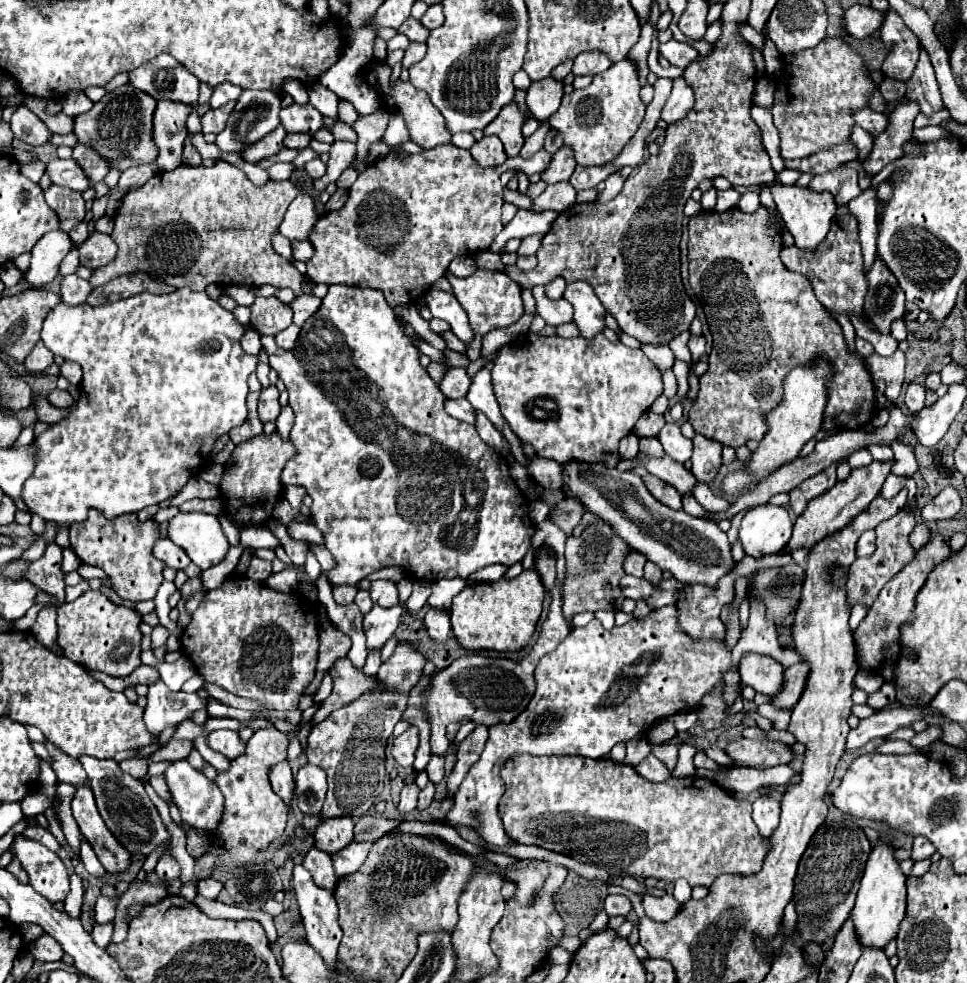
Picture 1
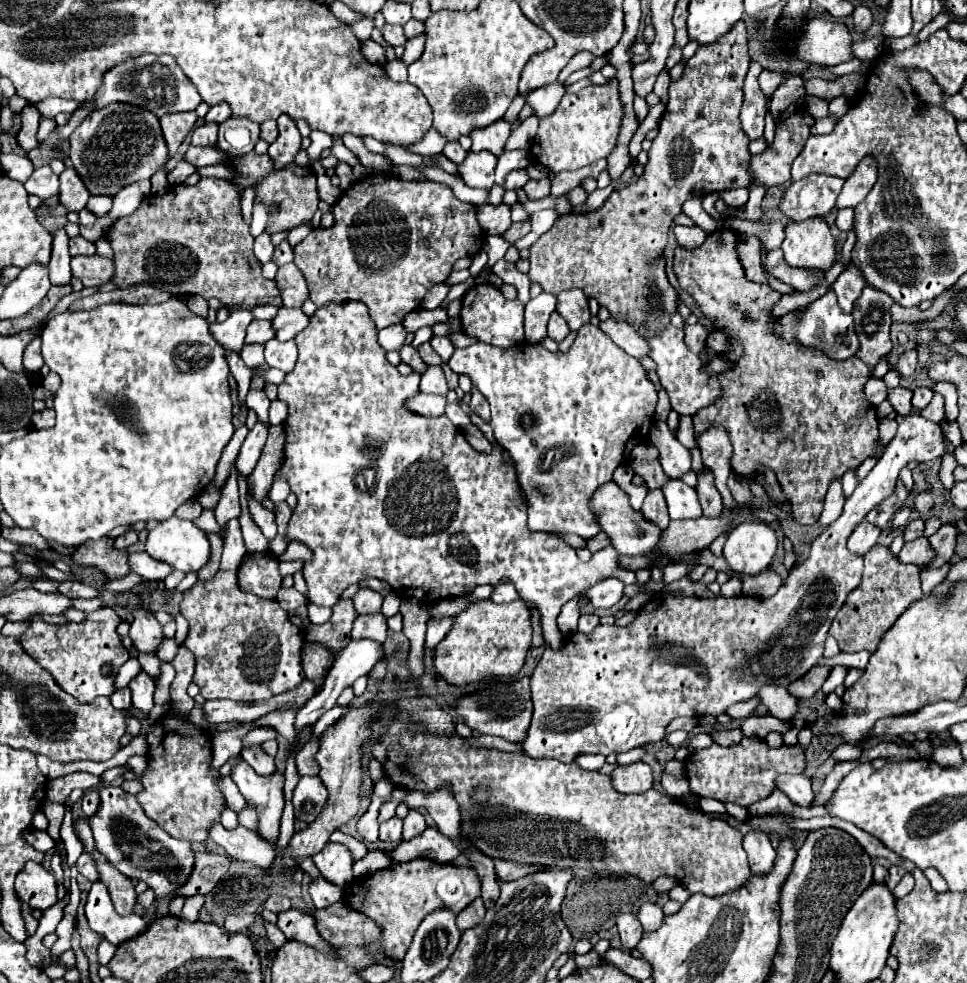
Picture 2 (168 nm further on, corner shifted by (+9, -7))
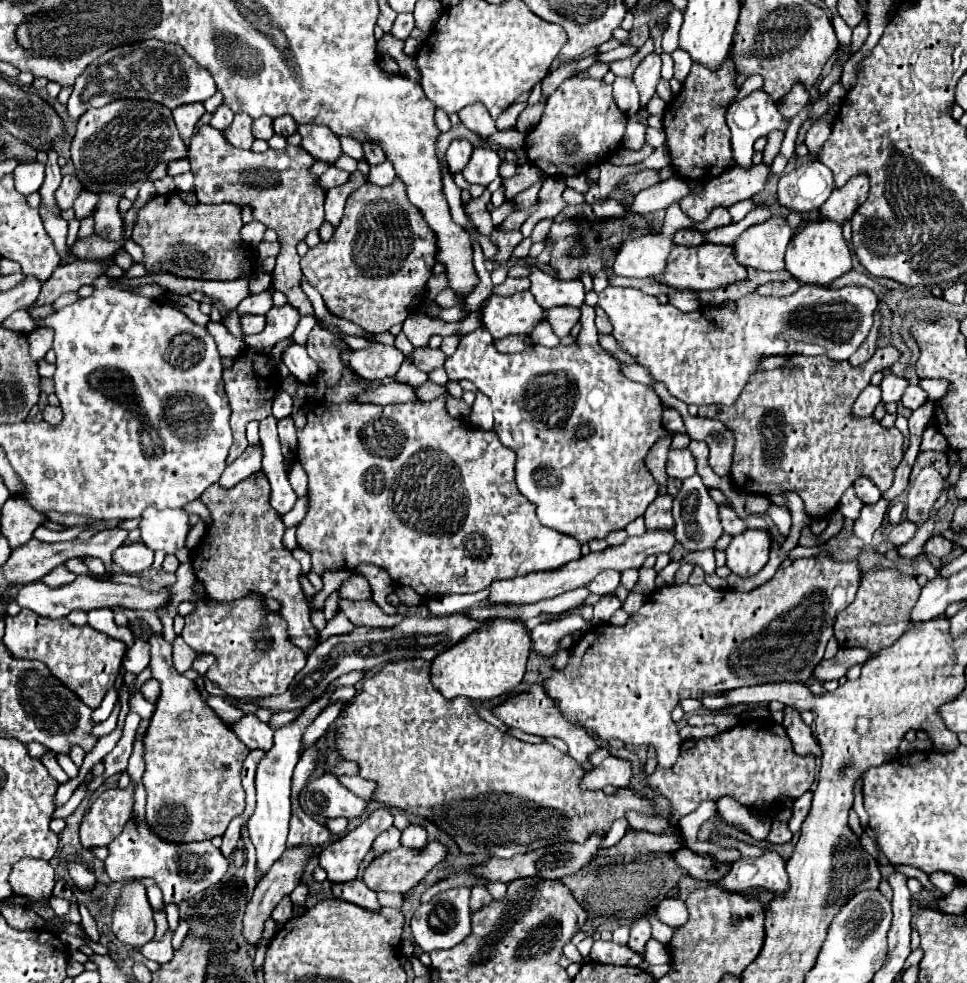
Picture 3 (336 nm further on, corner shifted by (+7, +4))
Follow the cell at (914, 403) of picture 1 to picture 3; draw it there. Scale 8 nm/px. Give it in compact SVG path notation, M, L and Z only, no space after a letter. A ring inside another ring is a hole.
M888 374L882 378L880 382L880 390L882 390L882 402L898 402L906 390L908 382L906 378L900 378L900 376L894 376L894 374Z

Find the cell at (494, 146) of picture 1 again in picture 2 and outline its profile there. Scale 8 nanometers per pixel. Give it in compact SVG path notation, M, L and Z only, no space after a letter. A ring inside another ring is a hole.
M468 151L466 159L458 165L458 173L462 175L462 181L468 187L478 189L490 189L494 185L494 167L498 159L488 151Z

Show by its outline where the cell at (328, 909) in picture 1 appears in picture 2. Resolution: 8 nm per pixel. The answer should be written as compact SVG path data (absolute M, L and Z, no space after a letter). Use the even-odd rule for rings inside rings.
M212 823L212 827L208 829L208 837L220 847L224 847L226 853L238 861L248 861L262 869L274 865L274 845L244 827L238 827L238 831L226 831L220 823Z

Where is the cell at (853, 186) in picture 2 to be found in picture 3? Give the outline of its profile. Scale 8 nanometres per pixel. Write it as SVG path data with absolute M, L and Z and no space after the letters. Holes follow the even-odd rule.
M864 174L850 178L846 186L842 186L840 190L834 190L832 196L822 204L822 208L818 210L820 212L818 220L830 220L840 226L850 222L856 208L866 200L868 186L870 184Z

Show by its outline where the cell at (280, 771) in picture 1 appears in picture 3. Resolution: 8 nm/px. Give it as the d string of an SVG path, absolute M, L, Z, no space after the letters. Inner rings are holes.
M246 714L242 716L238 722L232 724L234 734L250 748L260 748L260 750L270 750L272 748L272 728L264 722L258 720L258 716L254 714Z

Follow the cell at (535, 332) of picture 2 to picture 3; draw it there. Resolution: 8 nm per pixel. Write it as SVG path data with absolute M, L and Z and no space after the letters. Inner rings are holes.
M546 320L536 326L536 330L532 332L530 340L532 340L534 344L542 344L542 346L546 347L554 347L560 344L560 338L552 332L552 328L550 328L550 324L548 324Z

